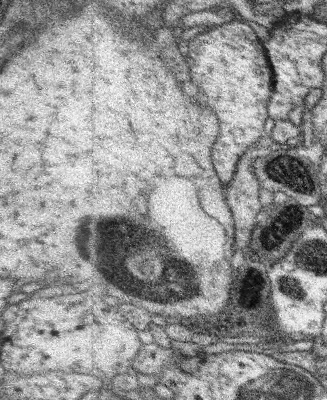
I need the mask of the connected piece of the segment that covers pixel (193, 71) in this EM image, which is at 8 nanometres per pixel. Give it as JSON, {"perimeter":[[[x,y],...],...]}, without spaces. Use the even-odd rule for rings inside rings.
{"perimeter":[[[237,20],[225,25],[214,25],[207,31],[198,33],[189,39],[187,47],[186,63],[188,63],[190,81],[200,90],[210,90],[210,93],[198,90],[197,95],[193,96],[192,100],[199,104],[210,105],[212,111],[216,111],[216,115],[218,115],[220,135],[218,135],[218,141],[212,145],[212,163],[214,163],[214,169],[218,171],[220,179],[230,183],[230,179],[236,173],[236,165],[238,165],[240,157],[244,155],[244,151],[250,145],[252,145],[250,150],[256,150],[258,143],[264,139],[269,129],[268,101],[272,97],[274,73],[270,68],[270,61],[266,57],[262,42],[256,37],[254,29],[247,25],[246,21]]]}

